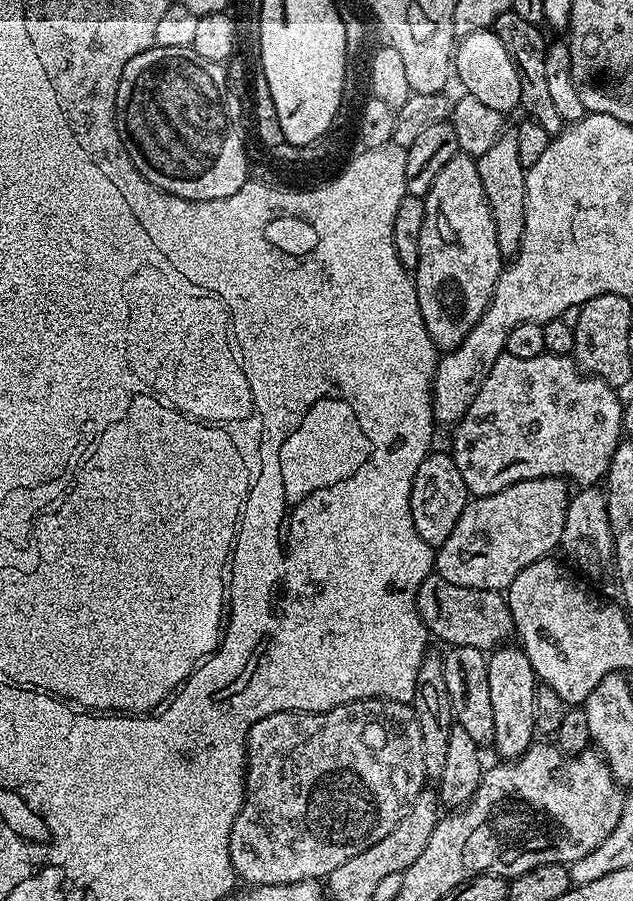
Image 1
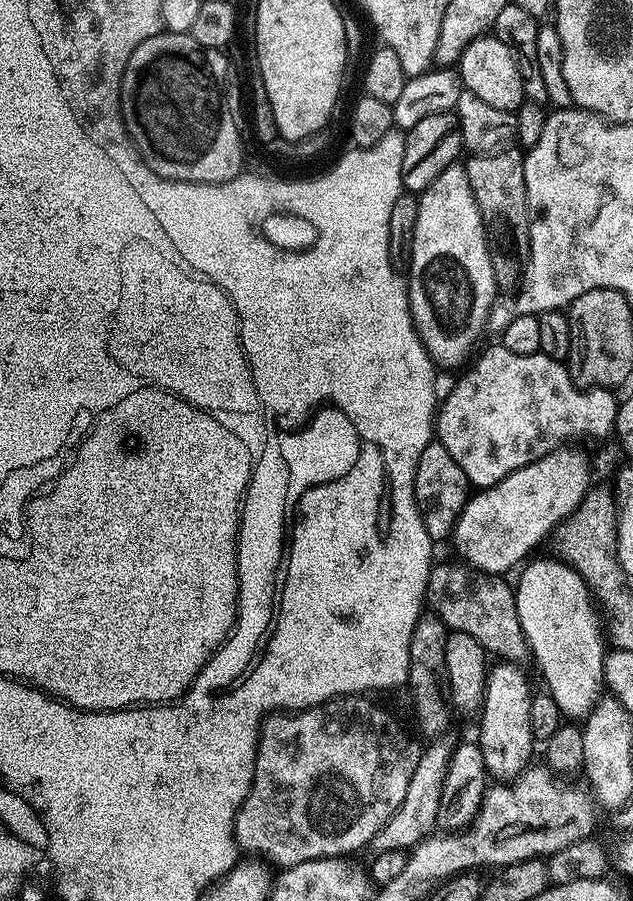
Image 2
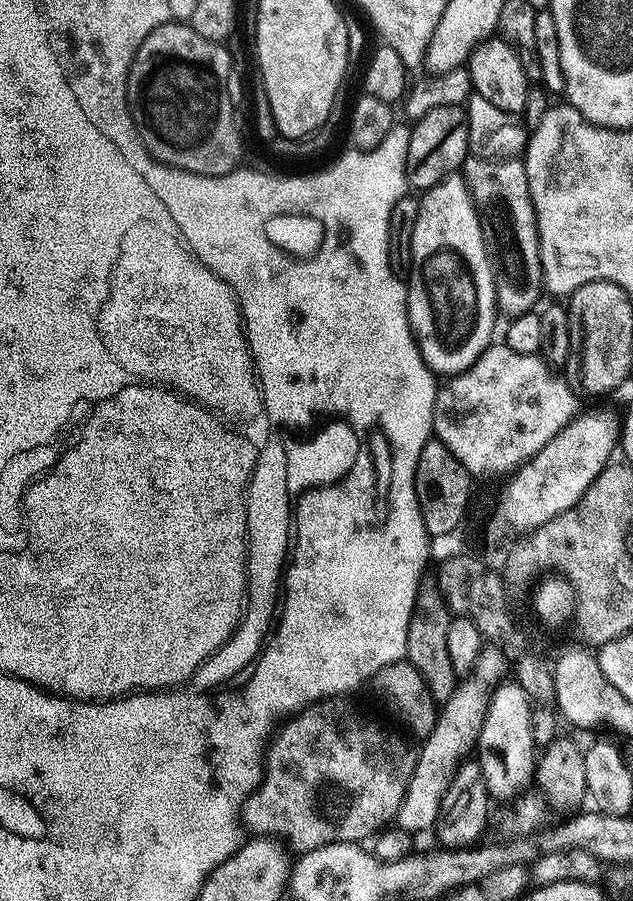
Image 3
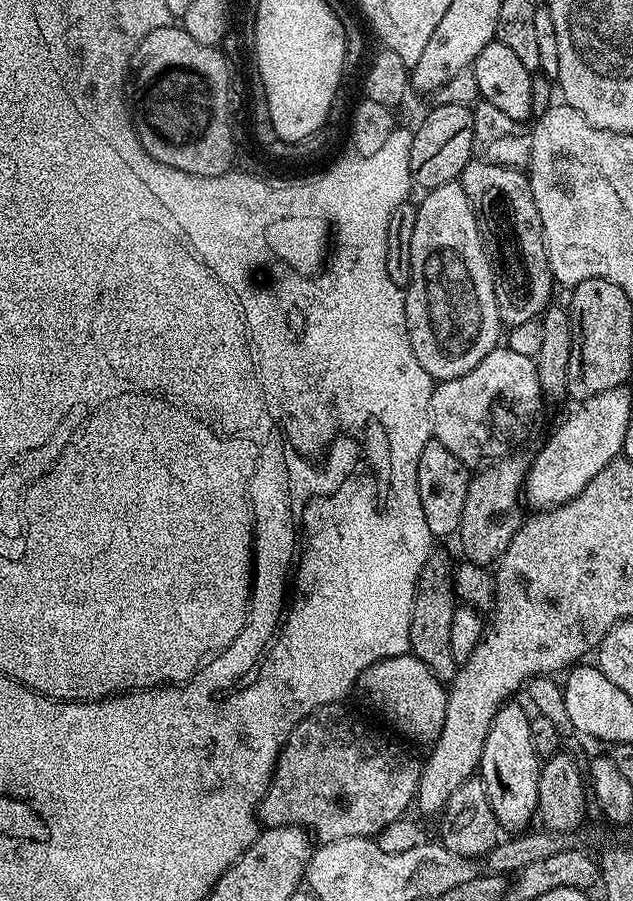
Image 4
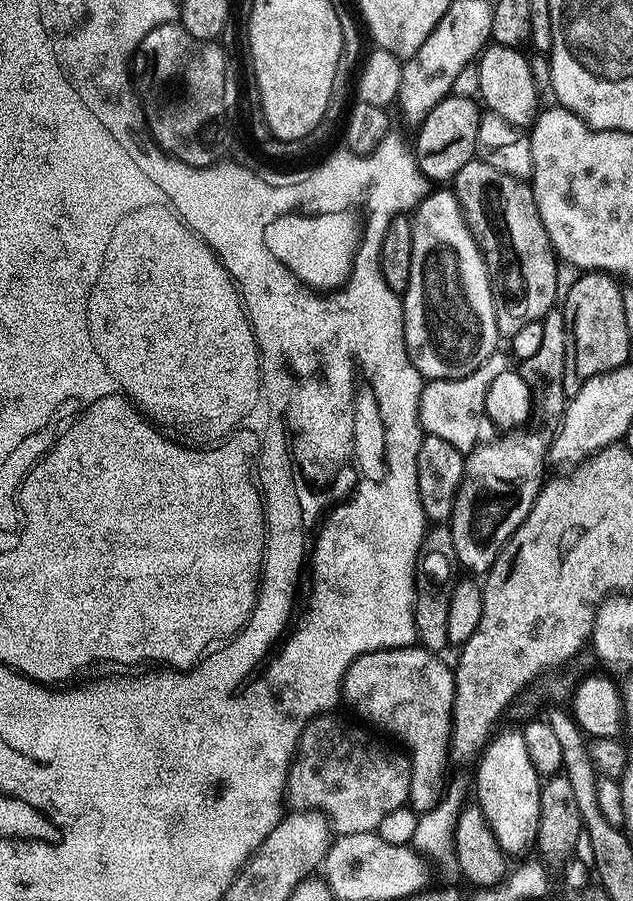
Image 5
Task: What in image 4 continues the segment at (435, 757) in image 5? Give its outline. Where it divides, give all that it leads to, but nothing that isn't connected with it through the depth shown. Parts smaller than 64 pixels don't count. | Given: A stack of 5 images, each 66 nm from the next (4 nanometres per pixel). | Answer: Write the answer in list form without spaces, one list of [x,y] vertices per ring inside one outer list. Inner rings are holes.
[[[391,656],[370,665],[360,676],[358,688],[378,711],[388,715],[389,722],[405,736],[405,741],[413,740],[425,746],[435,744],[446,718],[448,693],[442,681],[418,657]]]

